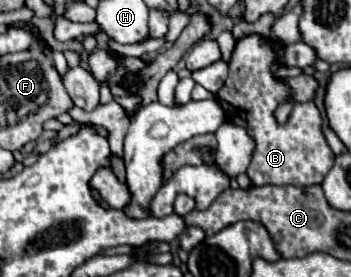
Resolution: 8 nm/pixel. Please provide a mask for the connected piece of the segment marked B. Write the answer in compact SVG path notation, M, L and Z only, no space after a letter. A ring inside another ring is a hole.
M249 35L237 41L231 63L229 77L223 89L217 95L211 95L201 85L195 85L191 97L197 99L217 99L227 109L227 119L237 121L253 135L257 147L253 153L253 161L247 169L247 175L253 185L315 185L321 183L323 177L333 167L333 151L329 149L323 133L321 133L321 113L313 101L299 103L293 107L285 125L277 125L273 111L275 107L287 99L289 87L273 77L275 61L281 55L281 45L267 43L259 35Z

